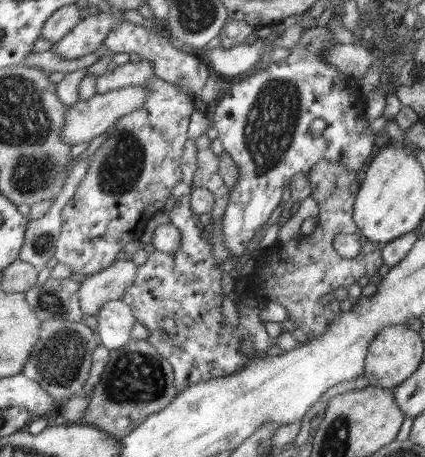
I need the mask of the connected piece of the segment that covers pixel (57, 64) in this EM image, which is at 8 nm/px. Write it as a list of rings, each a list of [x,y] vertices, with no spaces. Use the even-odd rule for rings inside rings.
[[[53,49],[41,52],[29,53],[23,62],[26,67],[39,66],[44,72],[63,72],[68,73],[74,70],[86,69],[88,66],[94,64],[103,55],[103,51],[87,54],[78,59],[67,60],[61,58]]]

